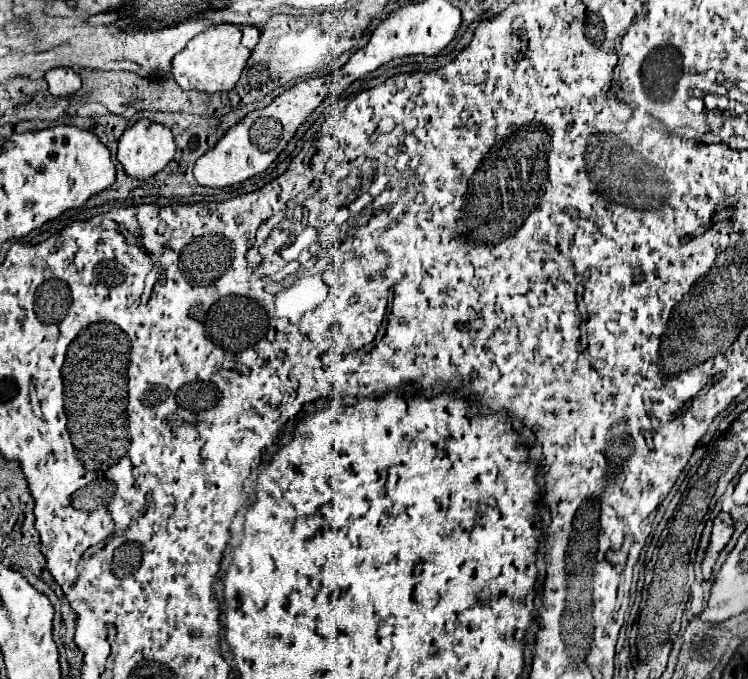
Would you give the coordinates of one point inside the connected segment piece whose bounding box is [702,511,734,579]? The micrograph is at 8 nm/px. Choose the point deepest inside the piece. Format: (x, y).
(723, 528)

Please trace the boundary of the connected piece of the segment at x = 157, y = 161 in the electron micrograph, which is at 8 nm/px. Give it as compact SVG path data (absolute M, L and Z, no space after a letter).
M140 119L128 127L118 141L118 161L134 179L150 179L174 157L176 143L168 127Z

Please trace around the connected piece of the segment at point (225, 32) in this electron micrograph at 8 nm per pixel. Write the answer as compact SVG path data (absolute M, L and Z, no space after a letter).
M216 25L206 29L204 33L196 35L196 39L192 39L184 51L180 51L174 59L172 59L172 77L174 81L186 89L186 91L200 91L200 93L216 93L216 91L230 91L234 89L234 85L240 79L240 73L250 57L250 49L246 49L240 43L240 27L236 25Z

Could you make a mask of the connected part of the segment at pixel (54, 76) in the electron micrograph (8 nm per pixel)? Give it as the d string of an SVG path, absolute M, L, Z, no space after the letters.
M56 67L56 69L50 69L44 73L44 79L48 83L48 91L54 95L54 97L68 97L68 95L74 95L82 81L80 81L80 75L76 71L72 71L70 67Z

